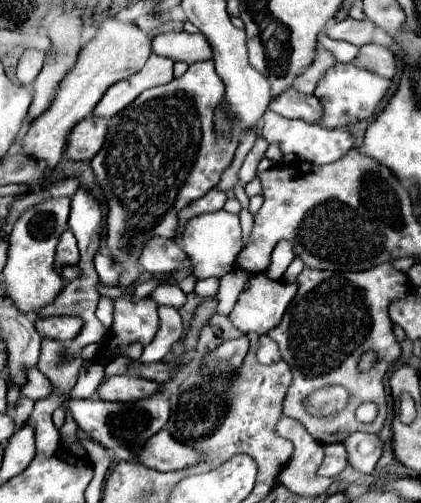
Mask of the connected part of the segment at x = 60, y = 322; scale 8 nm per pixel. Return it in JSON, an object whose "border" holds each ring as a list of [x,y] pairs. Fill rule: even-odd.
{"border":[[[40,317],[34,323],[40,337],[54,339],[54,341],[70,341],[78,335],[82,327],[82,319],[78,317]]]}

